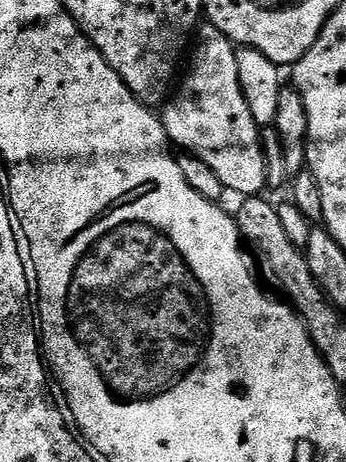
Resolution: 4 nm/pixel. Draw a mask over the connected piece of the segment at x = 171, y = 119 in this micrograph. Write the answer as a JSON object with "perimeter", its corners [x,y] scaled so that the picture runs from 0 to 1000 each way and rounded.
{"perimeter":[[[595,52],[569,67],[558,108],[561,136],[526,188],[520,177],[509,201],[477,223],[462,247],[480,297],[506,318],[526,316],[514,320],[590,346],[590,355],[636,381],[656,413],[679,411],[697,424],[754,422],[757,409],[769,411],[775,403],[769,333],[751,275],[740,260],[728,260],[717,216],[705,216],[705,199],[694,190],[682,102],[621,56]]]}

